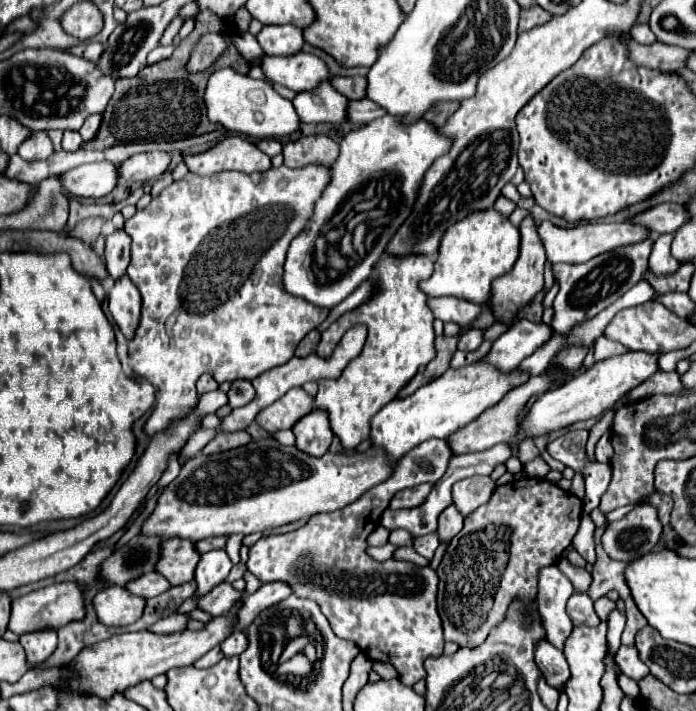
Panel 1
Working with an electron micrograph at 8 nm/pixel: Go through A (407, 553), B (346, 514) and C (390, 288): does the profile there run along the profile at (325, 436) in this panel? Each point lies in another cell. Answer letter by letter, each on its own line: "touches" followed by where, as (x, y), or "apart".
A: apart
B: apart
C: touches (328, 418)

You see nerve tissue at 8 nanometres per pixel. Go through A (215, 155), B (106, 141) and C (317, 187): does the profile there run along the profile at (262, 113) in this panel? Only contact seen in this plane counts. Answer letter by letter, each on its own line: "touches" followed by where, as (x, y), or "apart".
A: touches (246, 137)
B: touches (205, 105)
C: apart

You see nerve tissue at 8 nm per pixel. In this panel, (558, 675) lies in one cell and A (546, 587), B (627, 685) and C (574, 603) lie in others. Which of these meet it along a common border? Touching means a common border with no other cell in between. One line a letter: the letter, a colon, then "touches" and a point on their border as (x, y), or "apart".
A: touches (553, 645)
B: apart
C: apart

